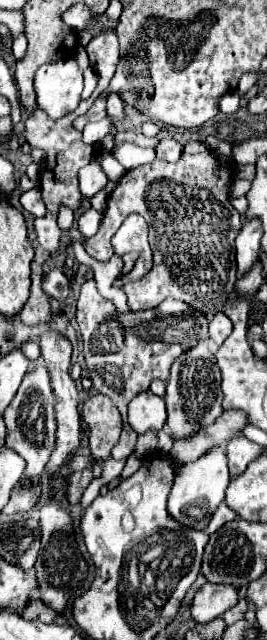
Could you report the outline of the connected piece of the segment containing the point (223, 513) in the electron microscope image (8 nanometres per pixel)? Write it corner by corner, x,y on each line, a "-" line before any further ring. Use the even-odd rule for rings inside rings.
221,502
219,508
213,512
213,518
211,518
209,526
207,526
207,532
213,534
213,532
215,532
217,528
221,528
225,522
235,520
235,518
237,518
237,516
235,516
235,512
231,512
231,508
227,508
227,502

